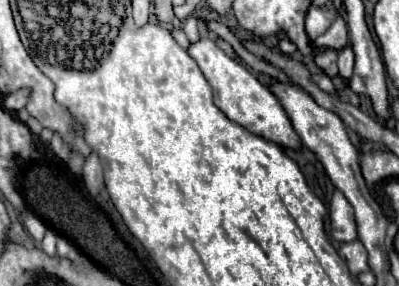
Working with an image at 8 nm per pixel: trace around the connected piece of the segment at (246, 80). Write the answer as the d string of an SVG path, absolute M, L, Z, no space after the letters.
M200 38L196 42L190 42L188 54L196 60L200 66L204 78L212 86L214 92L214 104L236 124L244 126L256 136L262 136L266 140L276 142L278 146L284 148L298 148L300 146L300 136L292 128L290 118L286 116L286 110L278 102L278 98L242 64L226 56L210 38Z

